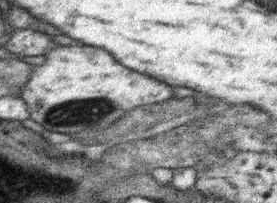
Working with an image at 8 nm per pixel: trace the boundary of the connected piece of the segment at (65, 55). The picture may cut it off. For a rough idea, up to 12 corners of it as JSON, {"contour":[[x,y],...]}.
{"contour":[[58,45],[17,88],[30,119],[68,102],[122,112],[174,98],[172,86],[106,50]]}

